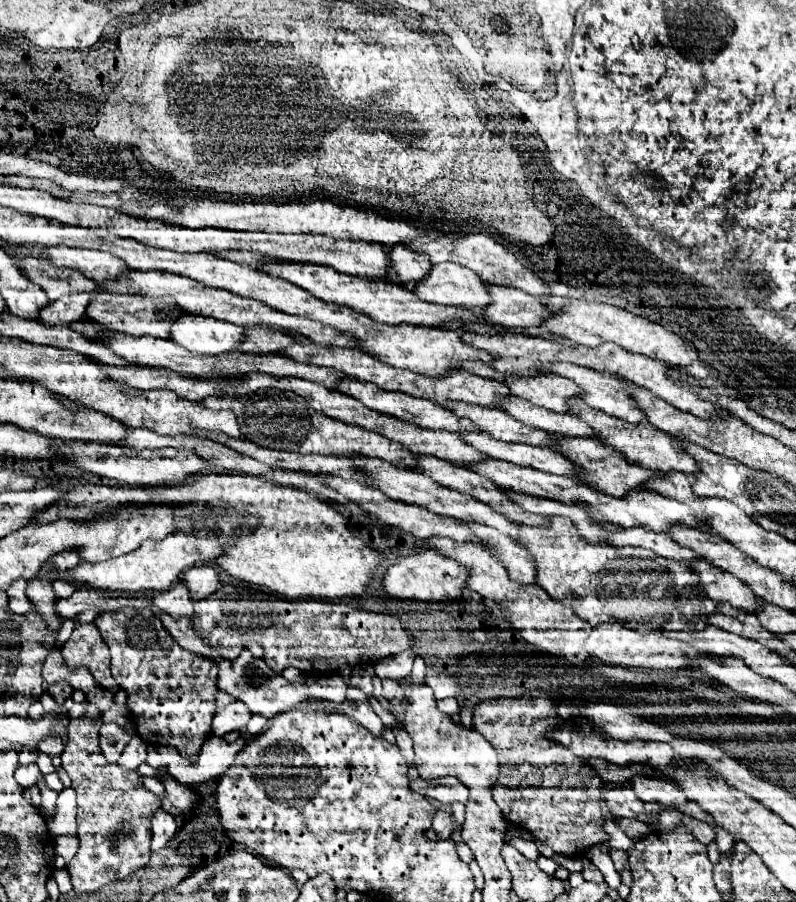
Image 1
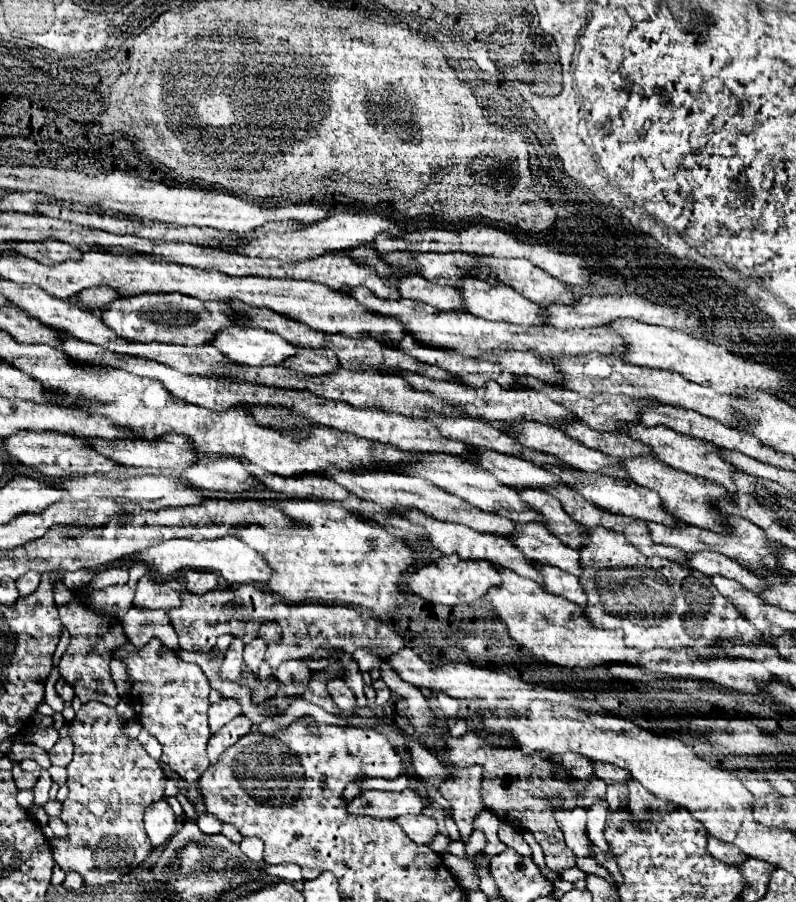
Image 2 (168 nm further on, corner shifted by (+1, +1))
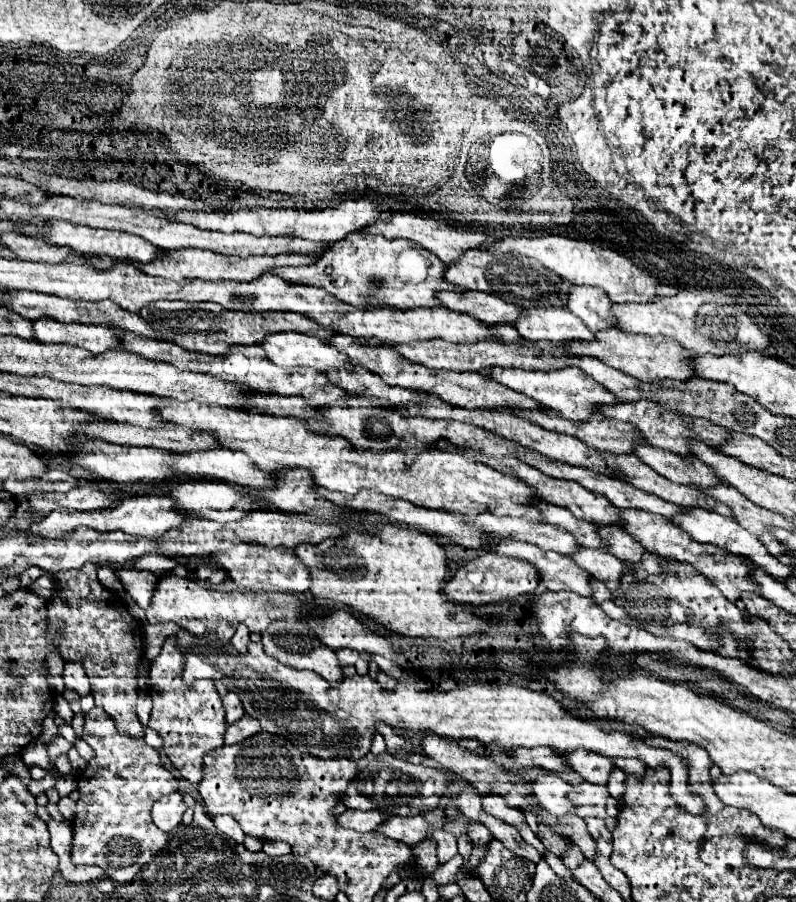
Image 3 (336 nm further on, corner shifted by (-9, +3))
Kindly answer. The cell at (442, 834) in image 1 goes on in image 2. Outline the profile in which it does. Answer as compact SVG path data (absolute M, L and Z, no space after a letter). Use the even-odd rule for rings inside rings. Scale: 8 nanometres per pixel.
M405 815L399 817L399 823L403 827L403 831L415 841L415 843L431 843L435 839L435 835L439 833L439 823L437 819L429 817L429 815Z

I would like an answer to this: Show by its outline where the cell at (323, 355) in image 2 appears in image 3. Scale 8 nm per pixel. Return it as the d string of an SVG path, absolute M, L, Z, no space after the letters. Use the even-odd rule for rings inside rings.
M357 367L357 371L353 373L349 371L333 373L329 375L329 381L335 383L337 387L343 387L347 393L385 399L385 401L391 401L393 405L407 403L407 395L411 395L411 391L387 385L379 375L373 375L369 369L363 369L363 367Z

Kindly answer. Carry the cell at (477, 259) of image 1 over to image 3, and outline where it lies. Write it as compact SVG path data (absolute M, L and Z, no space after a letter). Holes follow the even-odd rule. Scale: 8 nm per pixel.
M571 285L571 293L567 297L567 309L583 319L583 323L593 331L605 331L617 325L617 319L611 311L613 301L605 295L605 291L597 287L579 287Z

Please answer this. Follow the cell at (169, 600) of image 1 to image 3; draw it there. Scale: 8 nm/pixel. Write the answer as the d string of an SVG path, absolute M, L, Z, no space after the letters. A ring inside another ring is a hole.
M133 567L115 569L115 575L123 583L125 591L133 597L133 601L141 609L147 609L155 591L155 575L149 571L137 571Z

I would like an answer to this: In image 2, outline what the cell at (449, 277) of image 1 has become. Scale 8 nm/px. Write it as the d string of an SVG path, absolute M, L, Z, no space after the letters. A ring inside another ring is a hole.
M463 277L459 287L465 301L465 311L491 321L511 321L517 325L543 325L543 311L533 301L521 297L507 285L497 285L487 279Z

